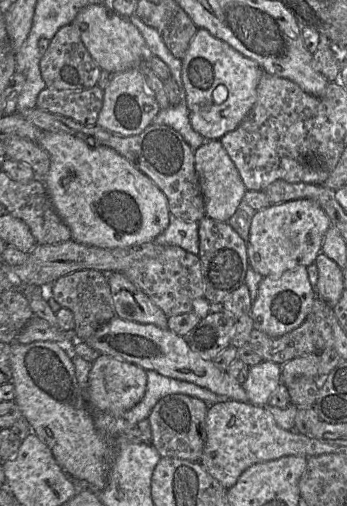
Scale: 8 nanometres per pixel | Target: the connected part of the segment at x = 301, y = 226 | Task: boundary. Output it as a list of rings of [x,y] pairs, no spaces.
[[[296,199],[257,211],[251,220],[247,254],[249,267],[263,277],[280,275],[297,266],[314,264],[321,253],[326,232],[331,227],[329,217],[318,203]]]

